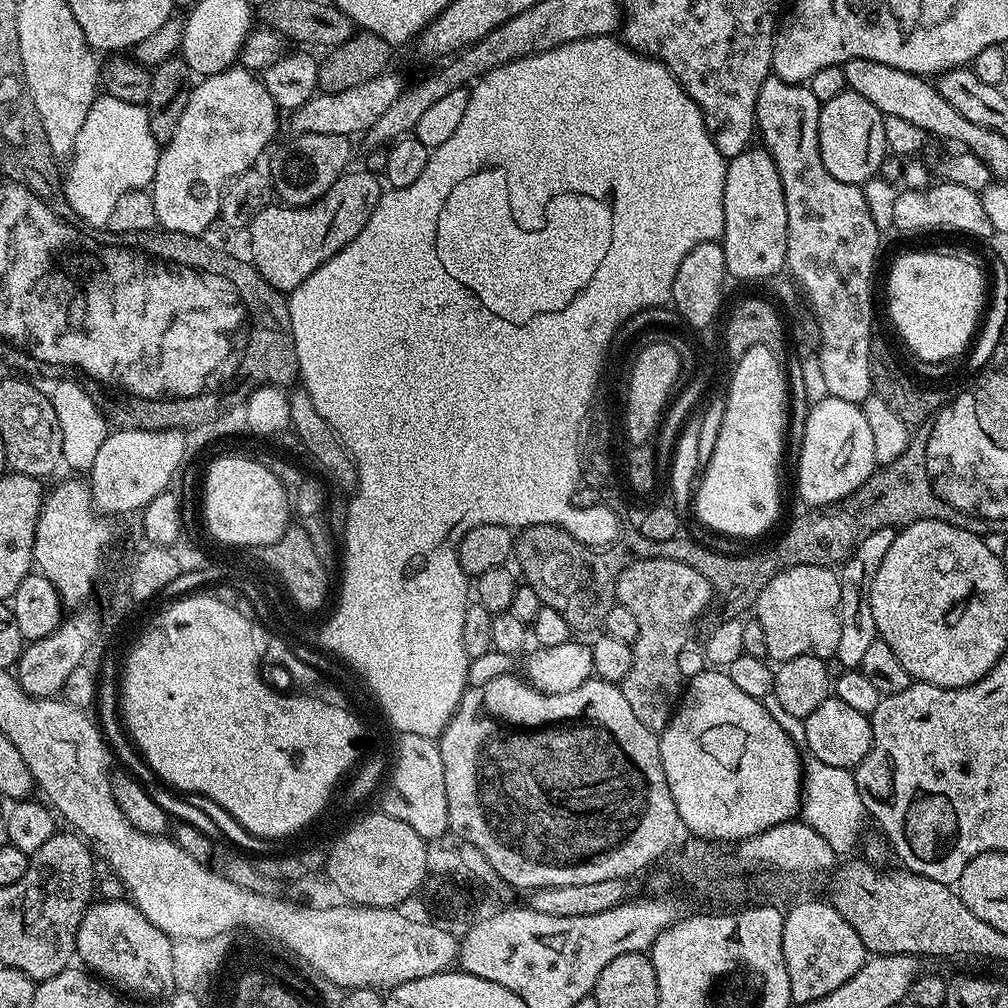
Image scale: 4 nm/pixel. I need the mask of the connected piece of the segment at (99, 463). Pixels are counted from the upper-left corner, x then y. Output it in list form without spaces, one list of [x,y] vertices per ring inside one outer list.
[[[181,429],[111,431],[90,467],[93,504],[103,515],[116,518],[119,512],[139,513],[158,494],[169,491],[168,483],[175,478],[184,460],[184,436]]]

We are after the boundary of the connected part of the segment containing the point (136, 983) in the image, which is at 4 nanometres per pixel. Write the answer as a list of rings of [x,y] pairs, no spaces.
[[[98,900],[90,904],[79,923],[76,953],[93,973],[106,979],[117,989],[124,988],[142,998],[166,998],[175,991],[174,962],[172,961],[173,941],[171,937],[153,926],[153,923],[135,904],[128,900]]]

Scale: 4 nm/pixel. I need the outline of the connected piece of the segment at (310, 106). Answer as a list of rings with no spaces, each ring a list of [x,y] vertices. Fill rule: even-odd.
[[[392,70],[384,71],[381,76],[370,78],[370,82],[362,82],[352,86],[350,90],[341,92],[320,92],[310,98],[302,107],[295,109],[292,116],[292,132],[299,134],[340,134],[349,138],[359,137],[368,132],[382,113],[394,103],[406,88],[405,82],[399,80]]]

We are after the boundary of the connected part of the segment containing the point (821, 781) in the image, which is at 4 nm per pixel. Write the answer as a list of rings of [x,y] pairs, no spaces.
[[[815,758],[805,759],[802,764],[802,819],[805,824],[818,830],[818,834],[830,842],[837,854],[850,851],[856,843],[857,847],[862,840],[860,823],[866,820],[866,813],[853,769],[829,766]]]

